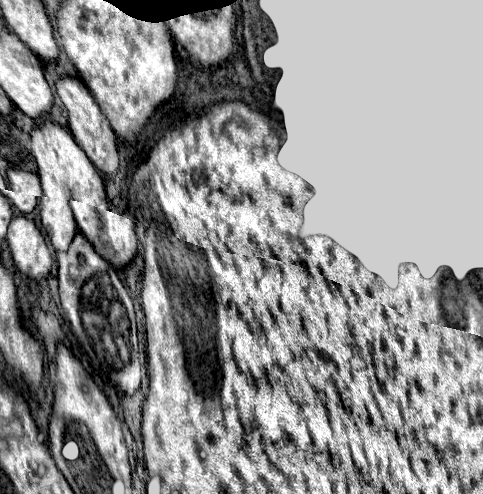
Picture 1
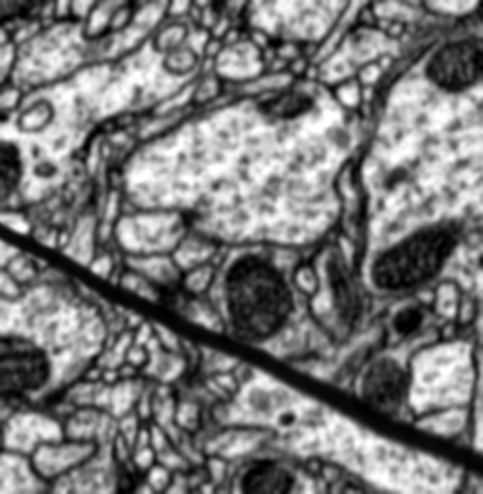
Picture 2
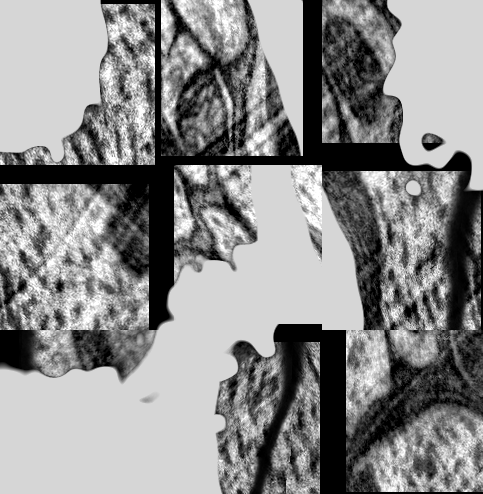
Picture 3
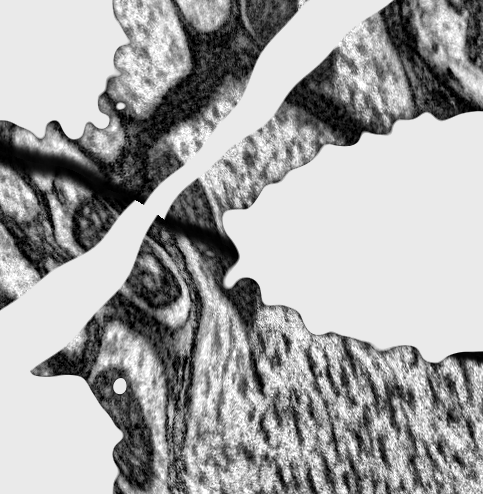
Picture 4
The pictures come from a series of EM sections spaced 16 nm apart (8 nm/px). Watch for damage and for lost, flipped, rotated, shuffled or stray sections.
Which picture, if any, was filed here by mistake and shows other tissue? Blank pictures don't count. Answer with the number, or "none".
2

